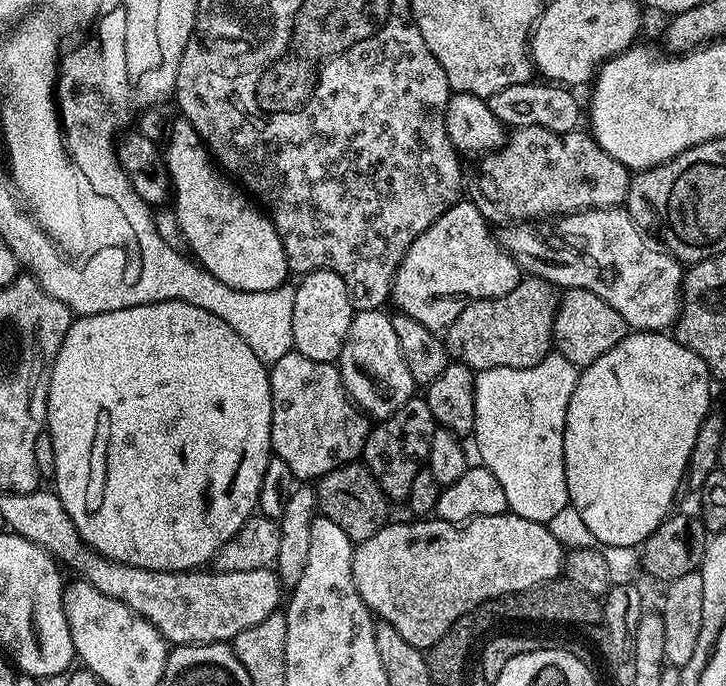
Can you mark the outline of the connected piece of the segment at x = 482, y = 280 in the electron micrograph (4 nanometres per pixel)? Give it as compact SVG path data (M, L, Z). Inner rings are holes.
M461 198L410 246L396 272L390 300L393 305L397 304L399 311L414 318L414 322L440 334L466 306L479 300L502 298L502 294L510 294L521 279L520 265L500 245L497 233L494 228L492 232L479 206Z

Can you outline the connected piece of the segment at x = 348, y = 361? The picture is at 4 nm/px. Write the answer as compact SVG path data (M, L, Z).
M384 310L356 312L338 361L348 399L376 422L393 416L408 400L413 399L415 392L412 391L418 388L392 325L392 316L386 313Z

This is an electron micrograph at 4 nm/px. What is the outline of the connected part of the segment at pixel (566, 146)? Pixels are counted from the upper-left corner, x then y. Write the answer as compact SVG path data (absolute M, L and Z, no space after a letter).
M542 126L515 129L507 137L503 148L485 155L484 172L492 180L500 195L500 208L512 222L544 222L549 218L568 216L572 212L585 212L591 208L614 208L628 199L630 170L622 166L587 131L551 132Z

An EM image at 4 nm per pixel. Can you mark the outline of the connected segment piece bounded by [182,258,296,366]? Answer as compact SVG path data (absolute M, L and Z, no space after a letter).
M195 259L184 264L184 298L182 302L190 302L190 306L204 304L202 310L212 308L210 314L220 312L218 318L230 326L230 330L238 333L248 343L250 350L258 354L265 366L278 362L286 353L293 351L294 345L294 294L295 287L291 283L283 284L274 290L234 290L226 286L226 282L218 282L214 274L210 274L196 263Z

